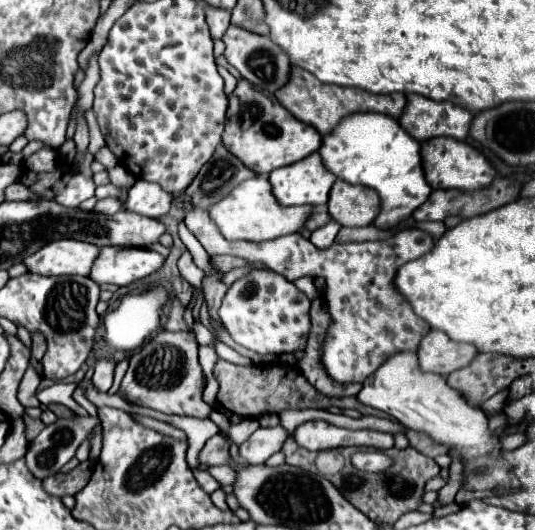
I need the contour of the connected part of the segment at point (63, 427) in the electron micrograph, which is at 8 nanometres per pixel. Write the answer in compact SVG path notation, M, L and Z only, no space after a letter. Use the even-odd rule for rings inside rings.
M73 417L73 419L57 419L47 425L29 445L25 455L27 469L37 477L45 479L49 475L57 475L65 463L75 457L77 447L99 423L97 417Z

